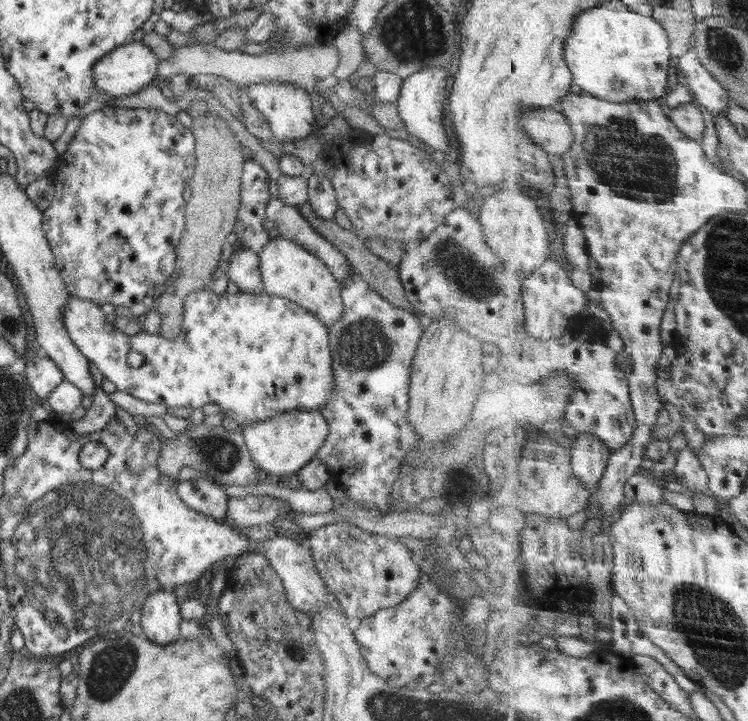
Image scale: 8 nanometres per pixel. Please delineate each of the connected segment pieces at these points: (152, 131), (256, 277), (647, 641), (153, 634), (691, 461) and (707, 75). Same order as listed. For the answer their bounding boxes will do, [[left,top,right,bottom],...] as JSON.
[[42,107,195,308],[227,250,263,294],[612,594,698,692],[141,588,181,646],[674,447,710,492],[677,50,732,118]]

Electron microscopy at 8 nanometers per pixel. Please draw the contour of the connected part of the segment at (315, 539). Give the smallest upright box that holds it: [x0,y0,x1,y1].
[308,520,421,621]

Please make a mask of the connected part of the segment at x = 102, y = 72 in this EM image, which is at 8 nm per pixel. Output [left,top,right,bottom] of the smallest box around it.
[94,40,160,97]

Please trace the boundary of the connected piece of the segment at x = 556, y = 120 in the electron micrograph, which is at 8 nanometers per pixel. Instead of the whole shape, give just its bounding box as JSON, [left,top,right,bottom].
[521,109,575,156]

